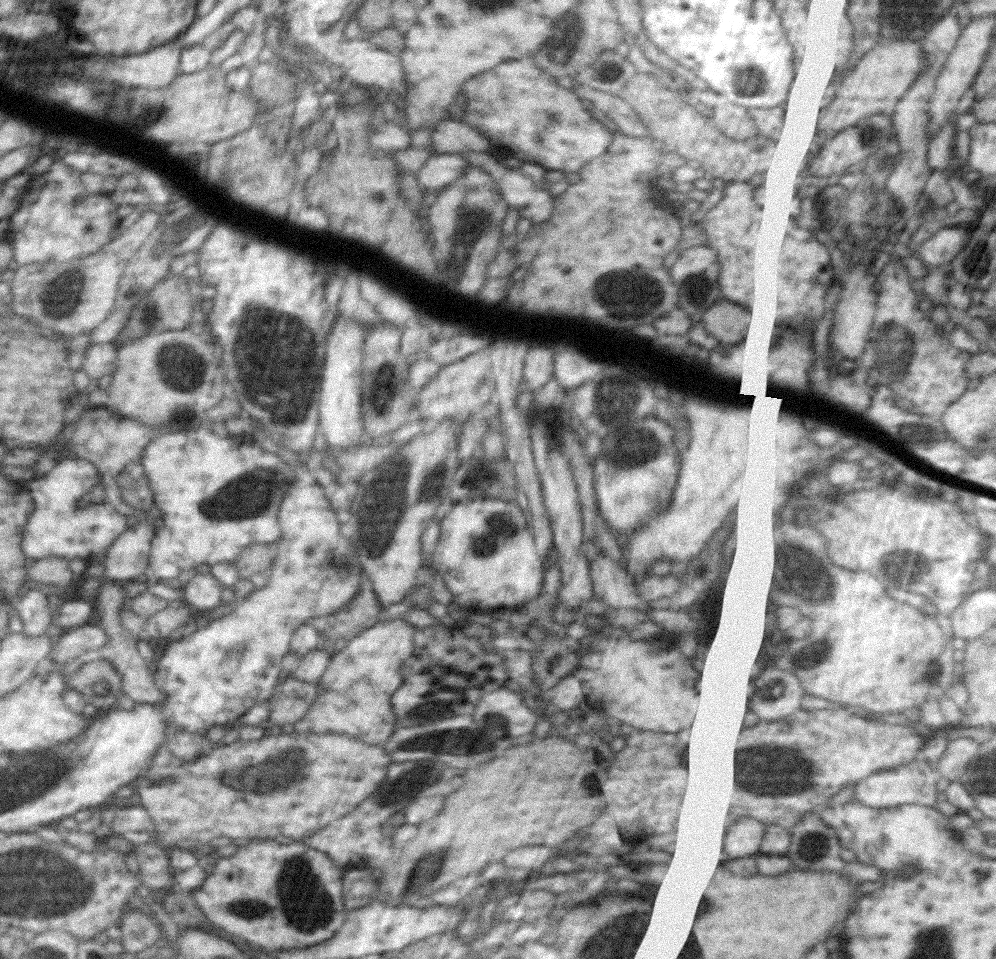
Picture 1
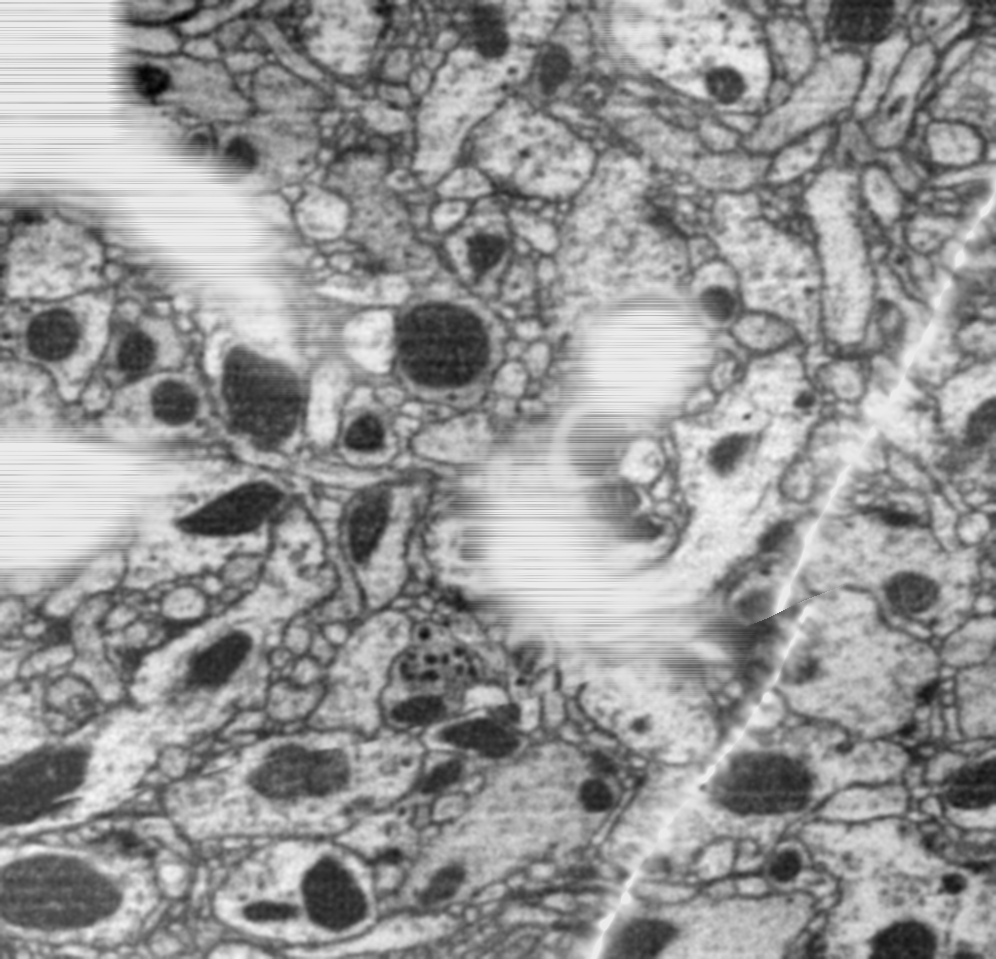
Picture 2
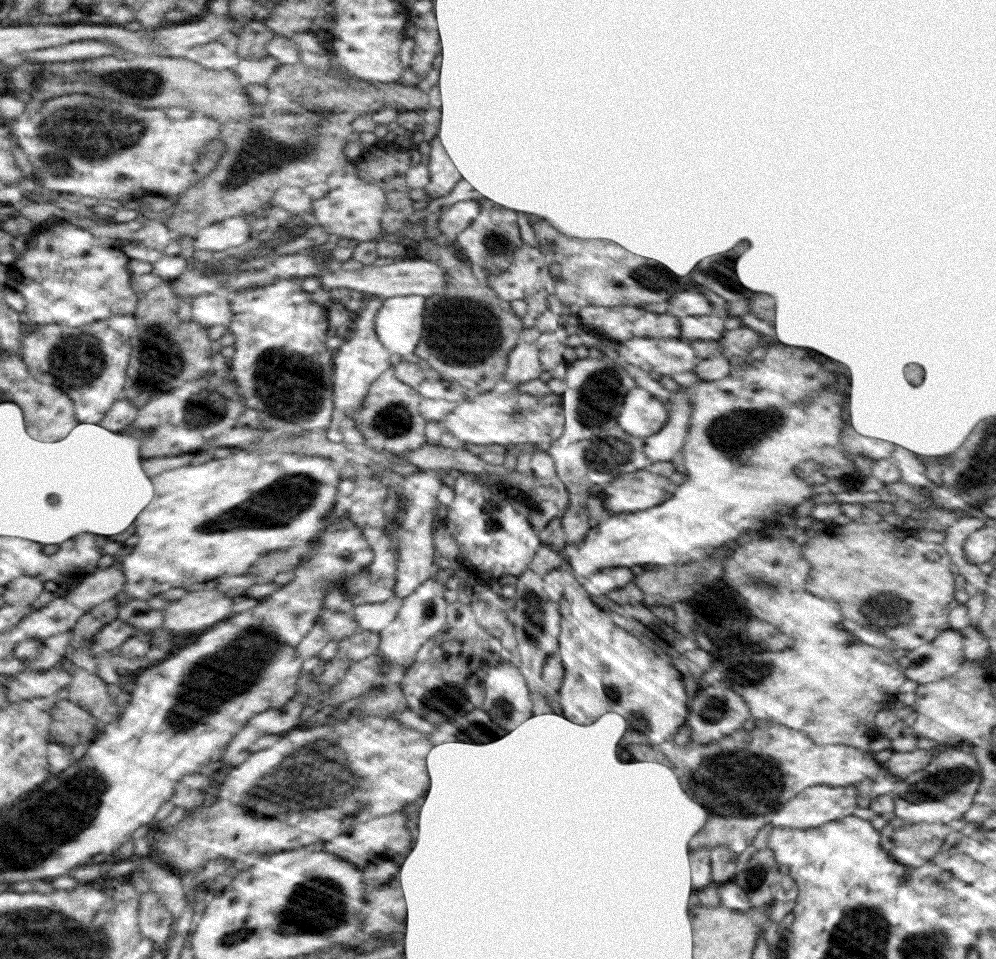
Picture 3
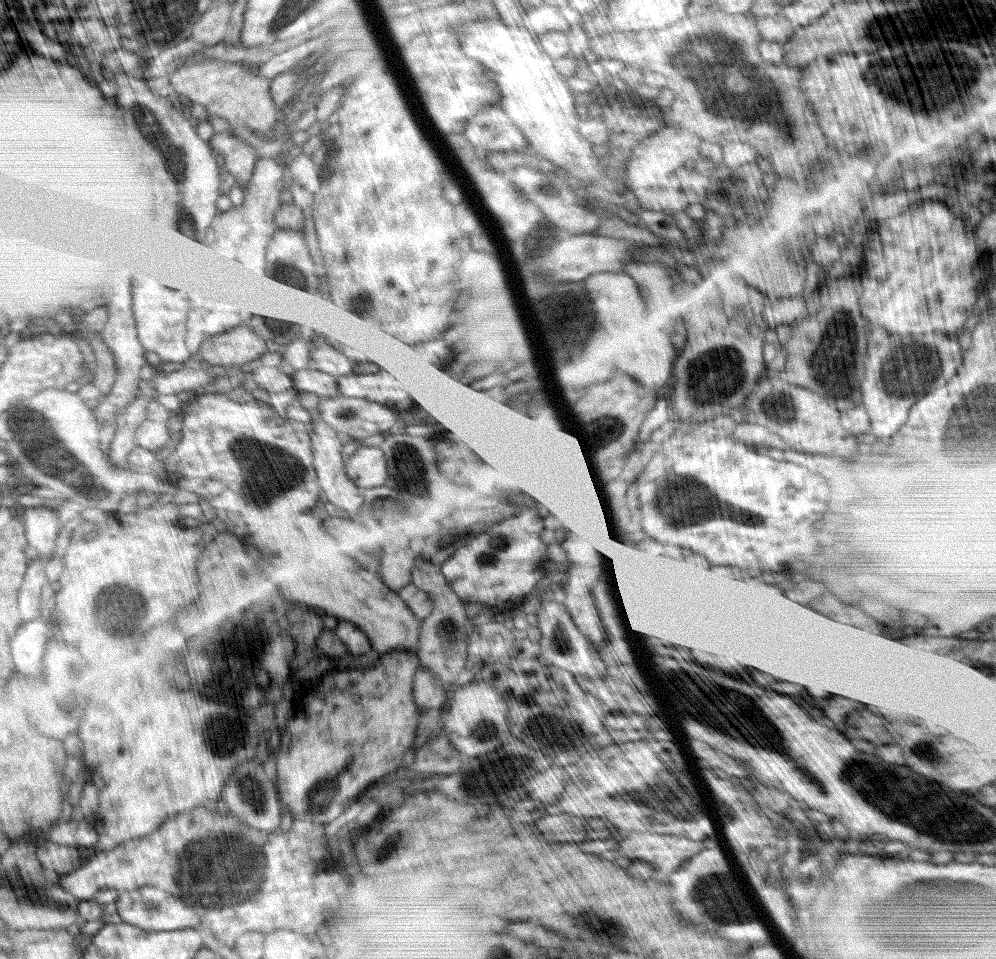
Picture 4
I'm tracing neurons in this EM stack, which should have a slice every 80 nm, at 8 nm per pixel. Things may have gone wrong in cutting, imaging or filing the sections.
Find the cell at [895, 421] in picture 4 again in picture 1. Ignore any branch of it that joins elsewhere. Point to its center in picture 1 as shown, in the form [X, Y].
[74, 298]

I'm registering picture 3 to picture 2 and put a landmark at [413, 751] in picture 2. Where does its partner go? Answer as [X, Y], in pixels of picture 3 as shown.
[415, 750]

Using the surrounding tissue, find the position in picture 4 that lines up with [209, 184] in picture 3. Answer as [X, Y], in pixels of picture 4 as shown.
[812, 140]

